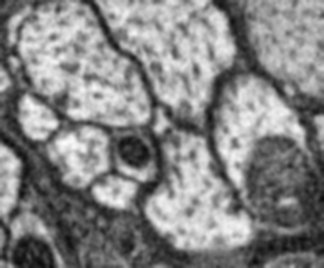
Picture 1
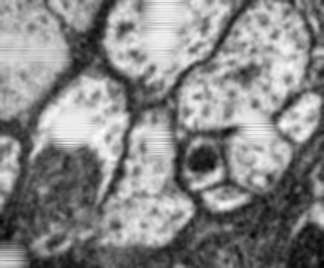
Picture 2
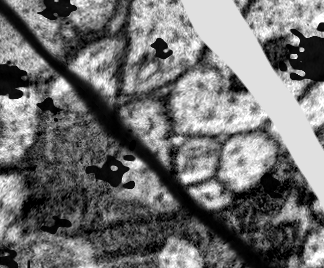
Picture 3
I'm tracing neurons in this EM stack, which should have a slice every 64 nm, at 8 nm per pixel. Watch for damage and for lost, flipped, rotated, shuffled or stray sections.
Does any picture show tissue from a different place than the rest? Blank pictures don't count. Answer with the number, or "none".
none

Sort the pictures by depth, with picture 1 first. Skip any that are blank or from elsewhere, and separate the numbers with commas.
1, 2, 3

